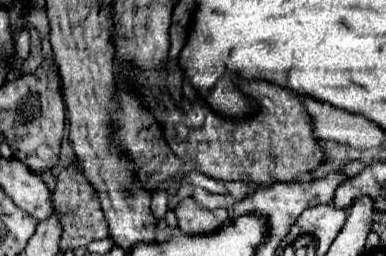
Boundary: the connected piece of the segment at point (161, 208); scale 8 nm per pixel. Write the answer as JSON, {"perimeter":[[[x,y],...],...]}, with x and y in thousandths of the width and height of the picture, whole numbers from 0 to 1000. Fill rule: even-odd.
{"perimeter":[[[415,730],[409,746],[394,754],[394,832],[404,863],[415,863],[430,824],[435,824],[435,770],[430,770],[430,738]]]}

